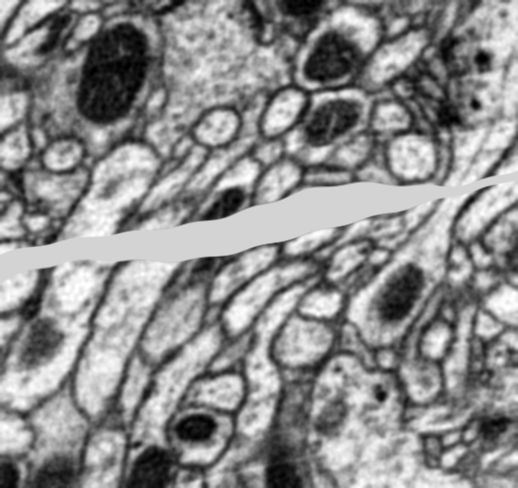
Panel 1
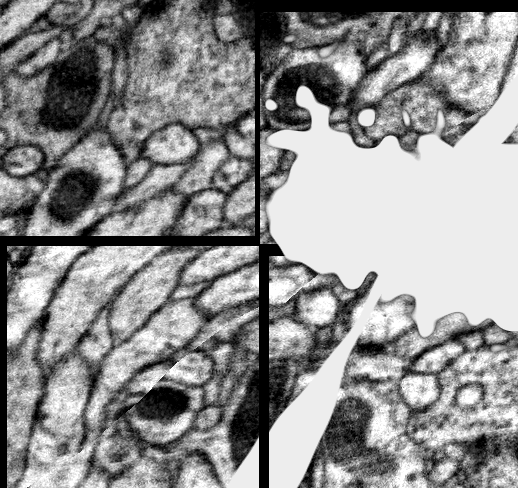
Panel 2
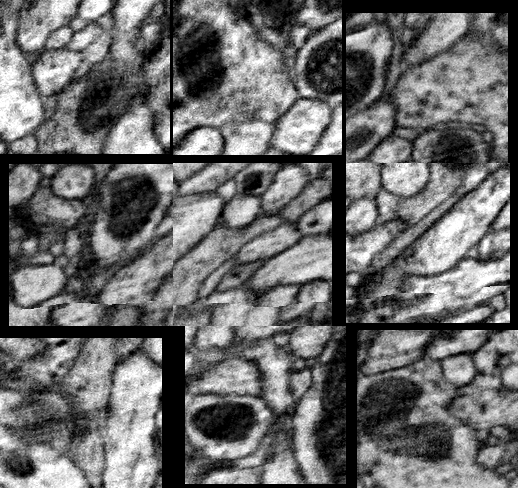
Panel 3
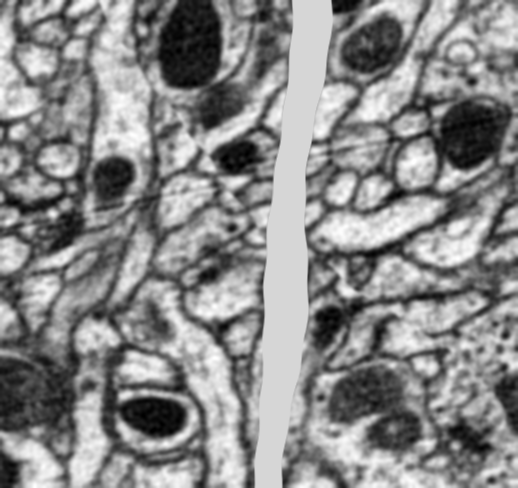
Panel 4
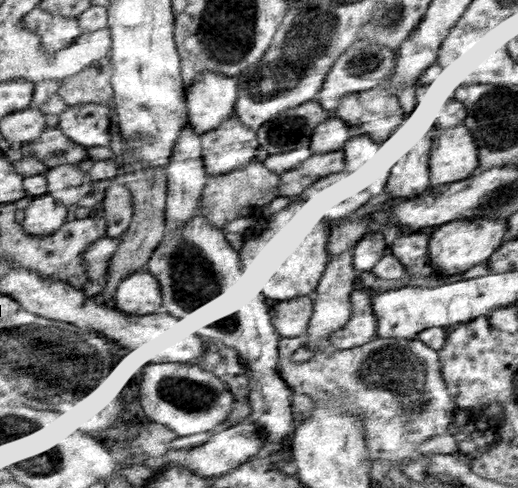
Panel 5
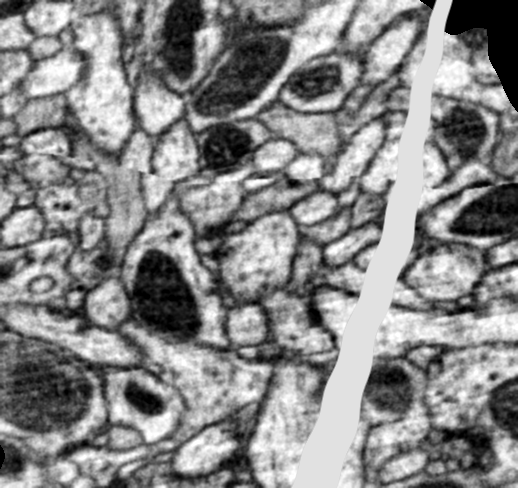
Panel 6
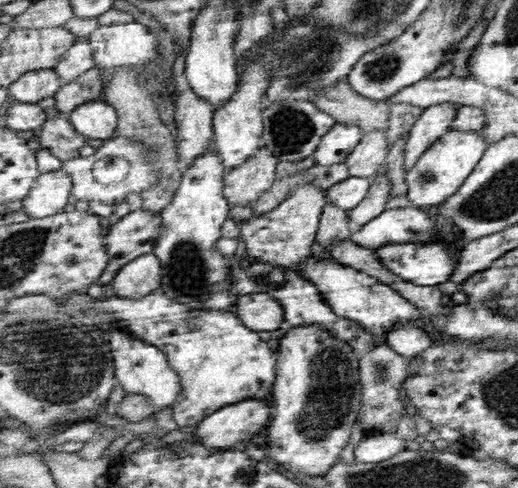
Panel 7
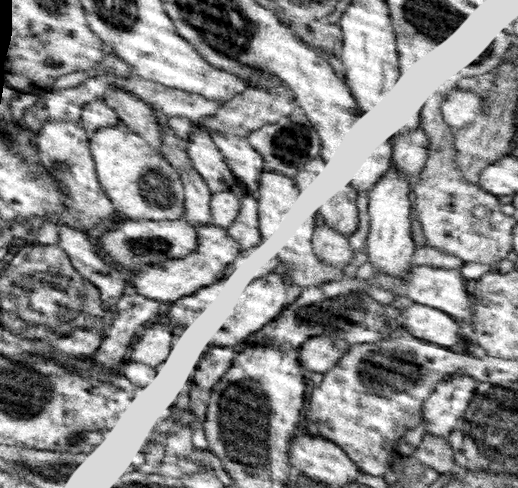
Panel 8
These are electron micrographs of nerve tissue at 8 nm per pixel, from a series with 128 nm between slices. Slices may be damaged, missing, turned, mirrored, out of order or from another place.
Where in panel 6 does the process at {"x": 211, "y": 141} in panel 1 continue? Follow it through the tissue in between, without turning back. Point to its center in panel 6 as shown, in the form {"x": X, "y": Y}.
{"x": 157, "y": 109}

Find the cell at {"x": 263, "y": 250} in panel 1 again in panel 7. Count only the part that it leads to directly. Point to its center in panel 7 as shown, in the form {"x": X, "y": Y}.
{"x": 348, "y": 194}

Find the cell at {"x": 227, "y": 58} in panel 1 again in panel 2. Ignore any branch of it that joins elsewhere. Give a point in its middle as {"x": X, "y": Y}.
{"x": 179, "y": 71}

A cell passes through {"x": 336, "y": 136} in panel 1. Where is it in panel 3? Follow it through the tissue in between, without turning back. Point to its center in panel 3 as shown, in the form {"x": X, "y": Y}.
{"x": 355, "y": 140}

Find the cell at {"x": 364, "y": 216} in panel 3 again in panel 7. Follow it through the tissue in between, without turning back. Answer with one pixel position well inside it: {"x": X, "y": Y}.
{"x": 436, "y": 122}

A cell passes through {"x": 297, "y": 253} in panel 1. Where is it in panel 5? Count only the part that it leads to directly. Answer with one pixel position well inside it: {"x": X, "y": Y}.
{"x": 362, "y": 154}

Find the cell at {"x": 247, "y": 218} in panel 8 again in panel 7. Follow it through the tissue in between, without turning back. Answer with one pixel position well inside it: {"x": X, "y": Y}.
{"x": 335, "y": 225}

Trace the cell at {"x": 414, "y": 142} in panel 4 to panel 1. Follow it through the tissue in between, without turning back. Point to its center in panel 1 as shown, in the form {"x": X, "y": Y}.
{"x": 414, "y": 158}

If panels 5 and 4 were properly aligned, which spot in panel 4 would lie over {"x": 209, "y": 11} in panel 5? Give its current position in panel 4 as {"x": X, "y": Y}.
{"x": 173, "y": 32}

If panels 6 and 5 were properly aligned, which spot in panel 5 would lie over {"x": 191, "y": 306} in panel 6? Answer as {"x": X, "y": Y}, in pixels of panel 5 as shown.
{"x": 217, "y": 282}

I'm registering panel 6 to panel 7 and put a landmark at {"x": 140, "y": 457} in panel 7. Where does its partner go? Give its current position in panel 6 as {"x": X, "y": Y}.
{"x": 136, "y": 480}

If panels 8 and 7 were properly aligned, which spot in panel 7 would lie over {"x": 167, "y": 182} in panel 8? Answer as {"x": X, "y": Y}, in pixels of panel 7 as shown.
{"x": 413, "y": 168}

